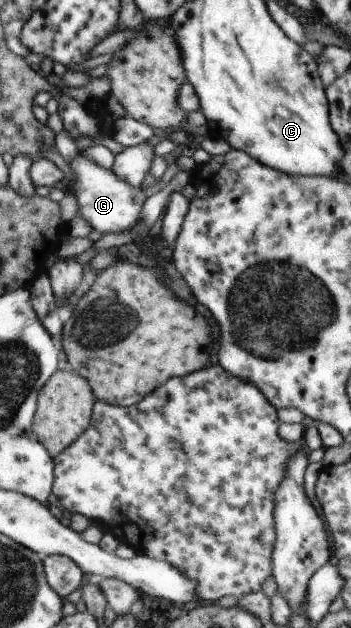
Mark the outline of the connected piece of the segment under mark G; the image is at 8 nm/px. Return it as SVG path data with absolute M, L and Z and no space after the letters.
M77 152L77 155L68 162L71 168L71 173L74 178L74 192L77 196L77 201L80 207L80 214L85 221L90 223L91 229L102 235L106 234L121 234L121 232L131 232L139 226L141 216L143 216L143 204L147 200L147 194L143 192L141 187L135 187L124 179L118 176L113 169L104 168L88 157L85 153Z

